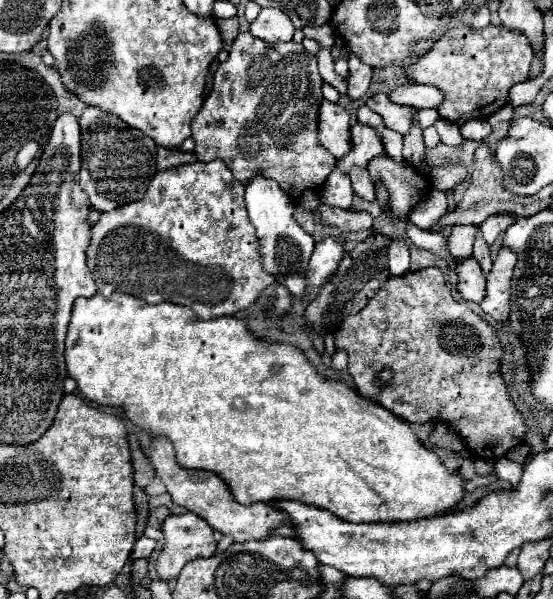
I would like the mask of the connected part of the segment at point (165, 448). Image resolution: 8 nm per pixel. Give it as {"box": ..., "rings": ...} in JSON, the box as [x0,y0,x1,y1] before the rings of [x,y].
{"box":[144,439,288,541],"rings":[[[152,439],[150,449],[144,453],[150,463],[154,465],[156,475],[160,477],[160,481],[166,485],[166,491],[172,495],[172,501],[196,515],[200,515],[202,519],[208,521],[208,525],[216,531],[220,531],[222,535],[230,535],[236,541],[248,541],[248,539],[262,539],[266,535],[272,533],[274,527],[282,525],[288,521],[288,517],[280,511],[276,511],[270,505],[264,503],[254,503],[254,505],[240,505],[238,501],[232,499],[230,489],[226,487],[226,483],[208,471],[190,471],[178,465],[176,455],[174,455],[174,447],[168,439]]]}

